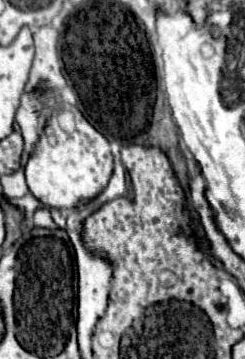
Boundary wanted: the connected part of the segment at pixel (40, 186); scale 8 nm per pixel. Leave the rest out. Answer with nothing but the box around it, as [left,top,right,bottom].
[25,109,113,209]

